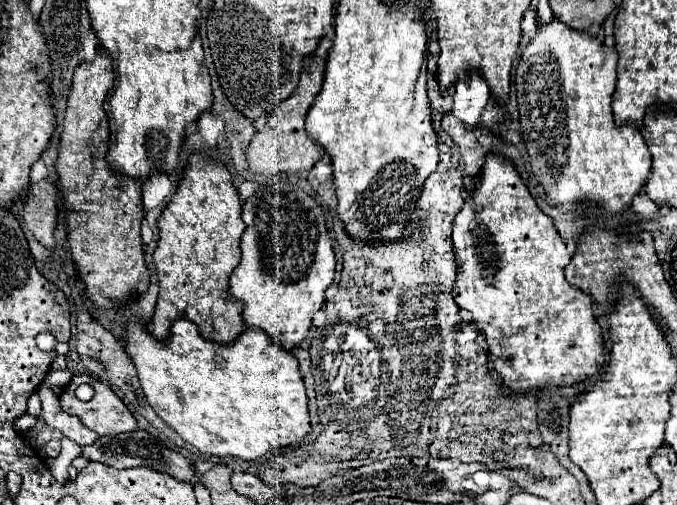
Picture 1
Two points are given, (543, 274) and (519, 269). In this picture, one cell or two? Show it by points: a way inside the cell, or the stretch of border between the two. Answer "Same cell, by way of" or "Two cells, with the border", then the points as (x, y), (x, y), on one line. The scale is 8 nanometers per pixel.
Same cell, by way of (531, 268)

